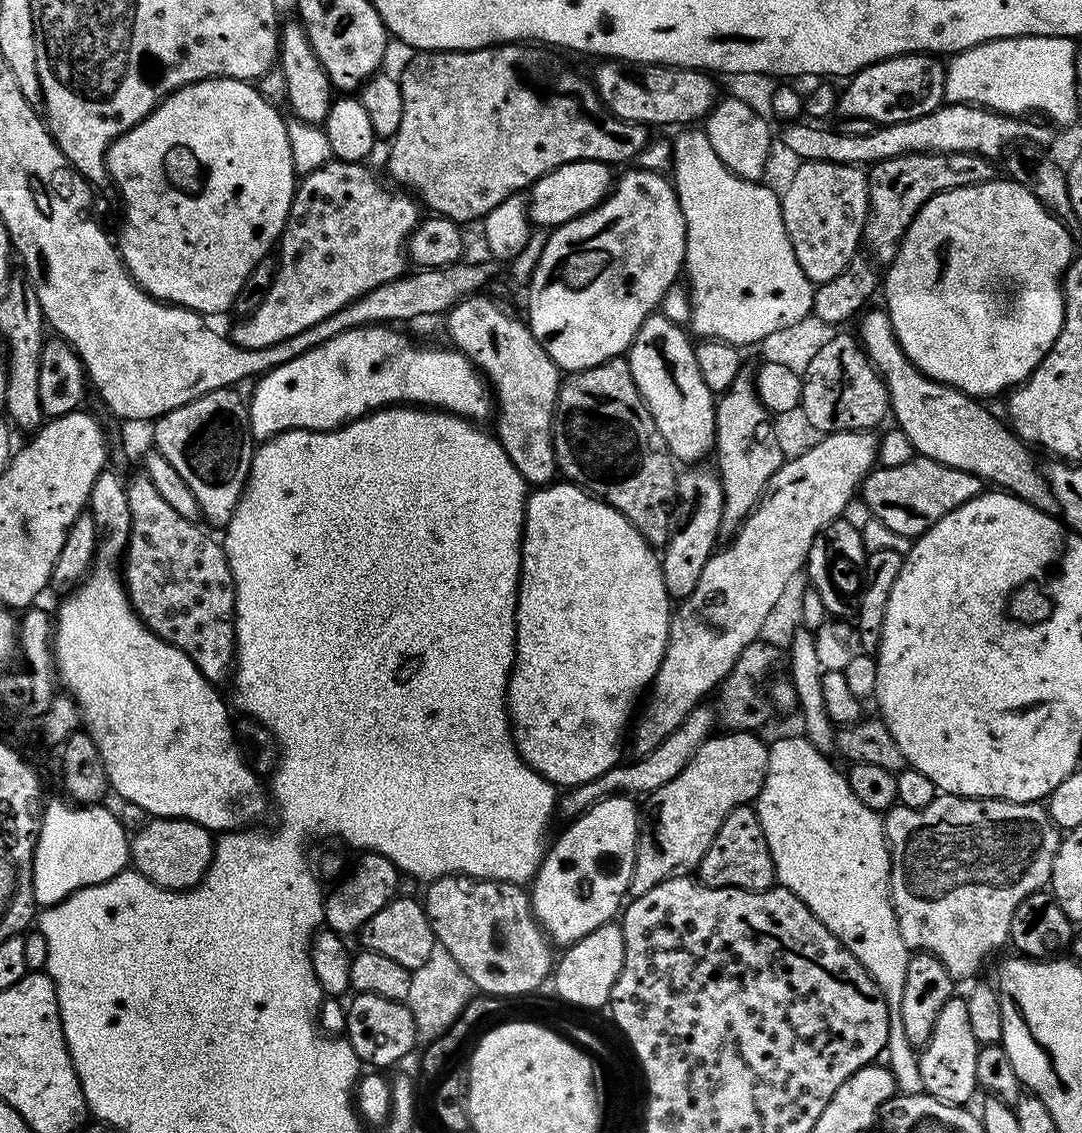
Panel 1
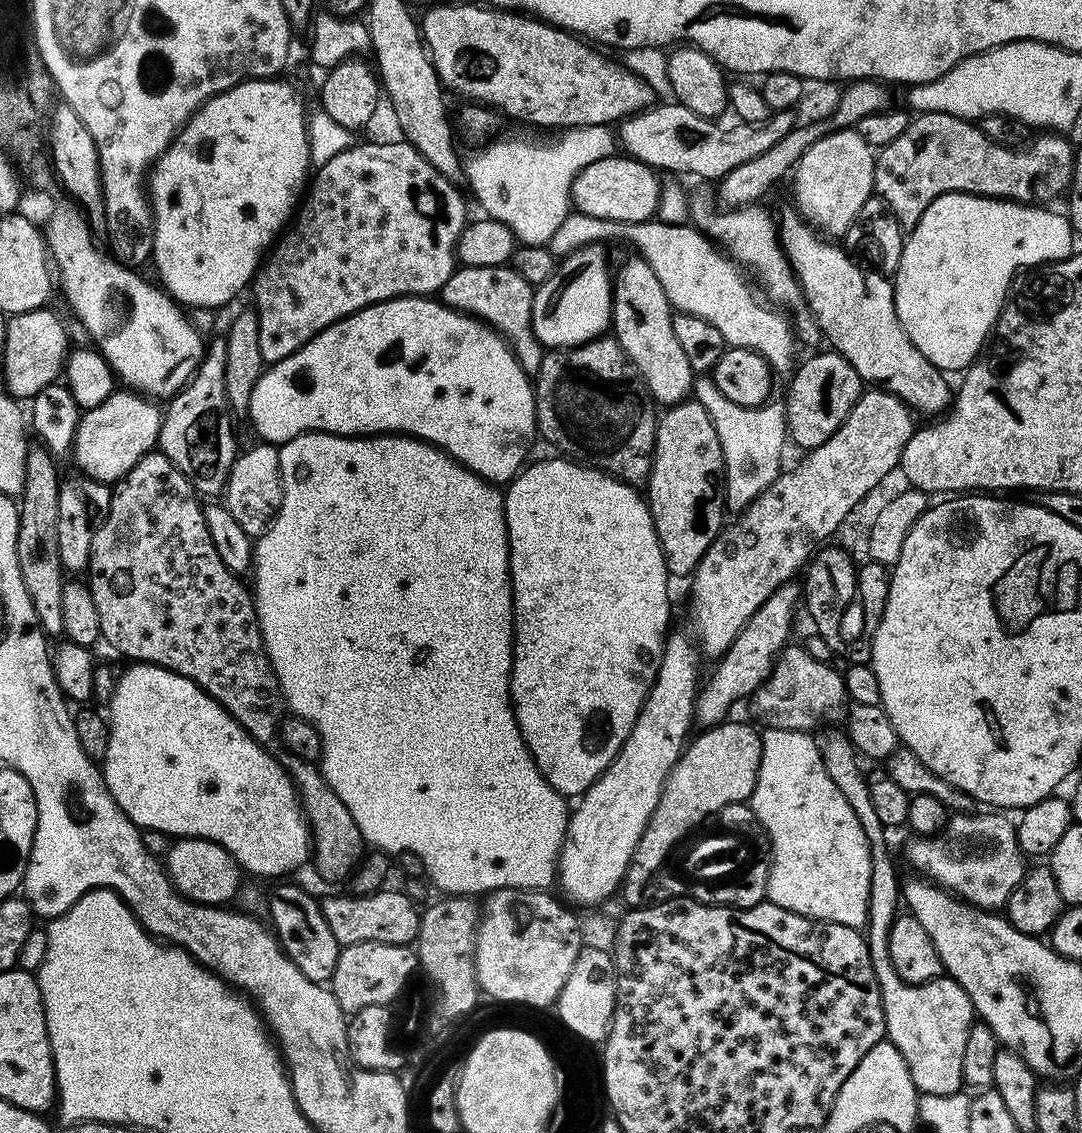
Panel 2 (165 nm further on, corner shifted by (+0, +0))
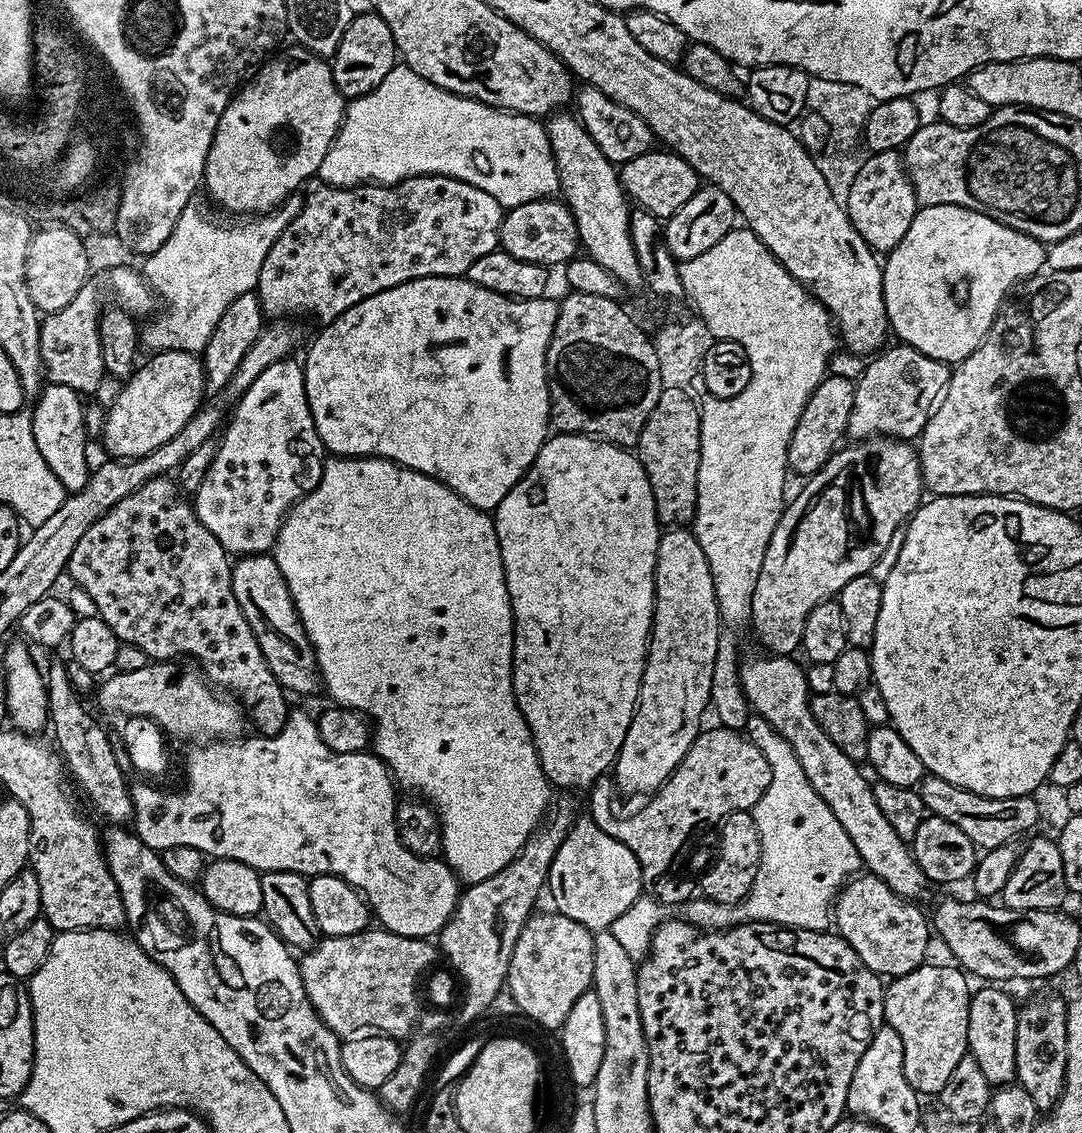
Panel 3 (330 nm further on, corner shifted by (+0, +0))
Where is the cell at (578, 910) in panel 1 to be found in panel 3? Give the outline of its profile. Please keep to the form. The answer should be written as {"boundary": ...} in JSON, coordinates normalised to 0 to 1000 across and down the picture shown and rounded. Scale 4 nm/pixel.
{"boundary":[[[632,464],[618,465],[611,472],[610,481],[606,486],[606,534],[603,539],[603,558],[599,561],[599,579],[595,583],[595,594],[593,595],[593,602],[591,603],[588,629],[582,637],[582,644],[579,644],[579,655],[575,655],[575,662],[571,665],[567,675],[569,692],[575,698],[585,699],[586,702],[591,703],[591,704],[598,703],[600,701],[609,697],[619,687],[619,683],[627,676],[627,673],[630,673],[630,669],[634,669],[634,662],[638,662],[641,651],[649,645],[647,631],[650,628],[653,629],[656,625],[656,619],[658,617],[656,605],[660,598],[660,581],[664,577],[664,563],[665,562],[666,553],[664,531],[660,524],[660,510],[656,510],[656,500],[652,496],[652,489],[649,489],[649,482],[645,482],[642,469],[637,468]]]}

